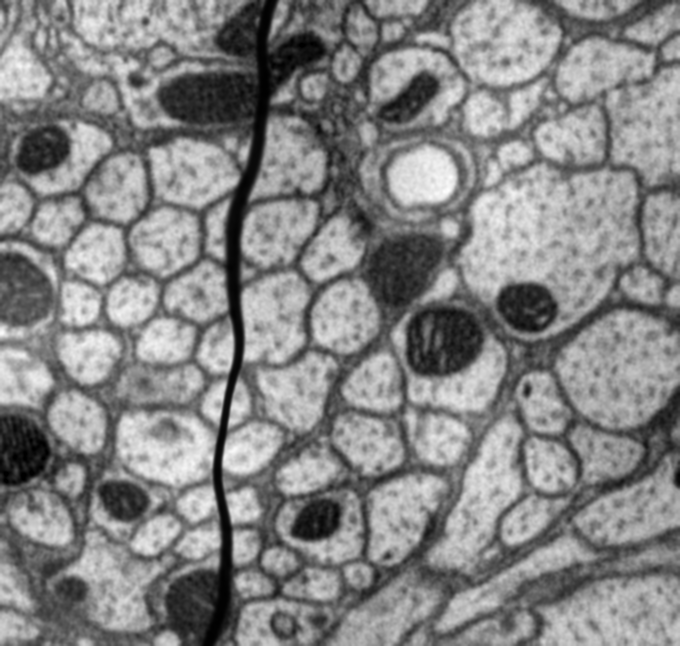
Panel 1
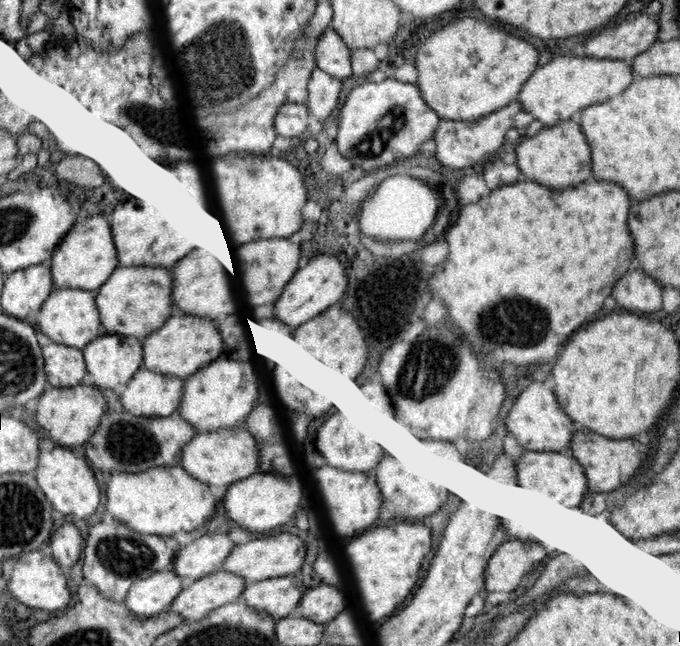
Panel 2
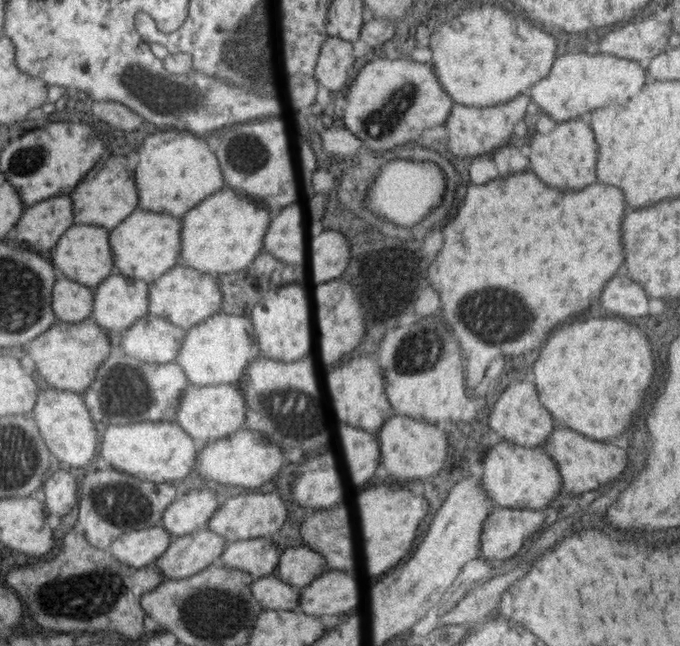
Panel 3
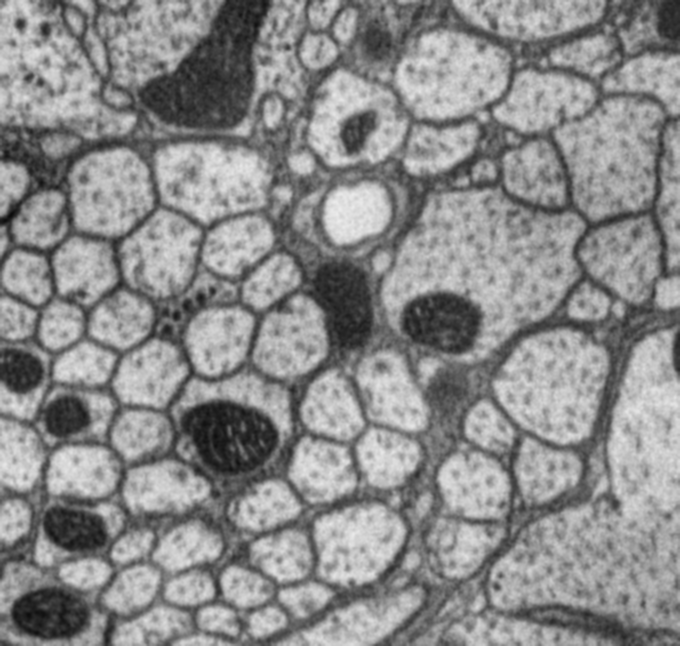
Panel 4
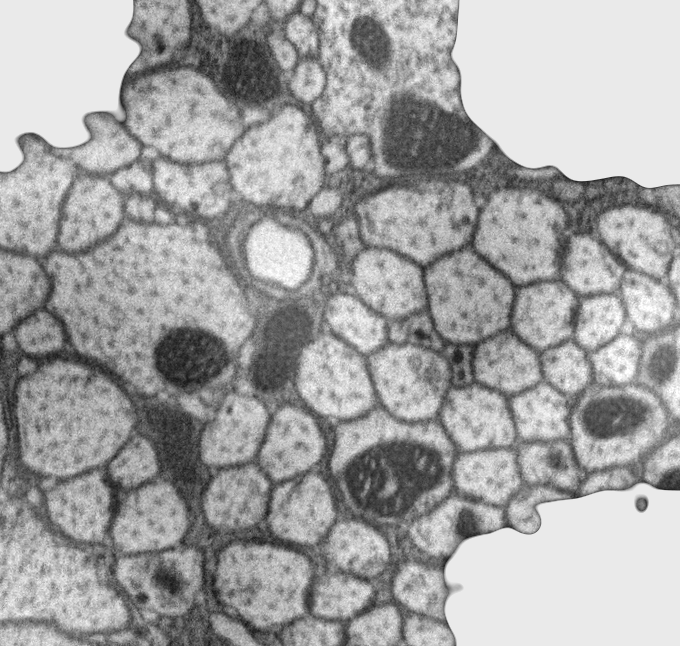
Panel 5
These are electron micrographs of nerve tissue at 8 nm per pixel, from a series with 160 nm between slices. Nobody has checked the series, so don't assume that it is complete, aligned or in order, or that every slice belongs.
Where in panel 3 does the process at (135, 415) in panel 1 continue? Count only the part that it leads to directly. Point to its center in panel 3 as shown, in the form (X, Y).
(160, 452)

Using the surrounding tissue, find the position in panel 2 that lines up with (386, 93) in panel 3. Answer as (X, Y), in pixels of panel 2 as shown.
(369, 120)

